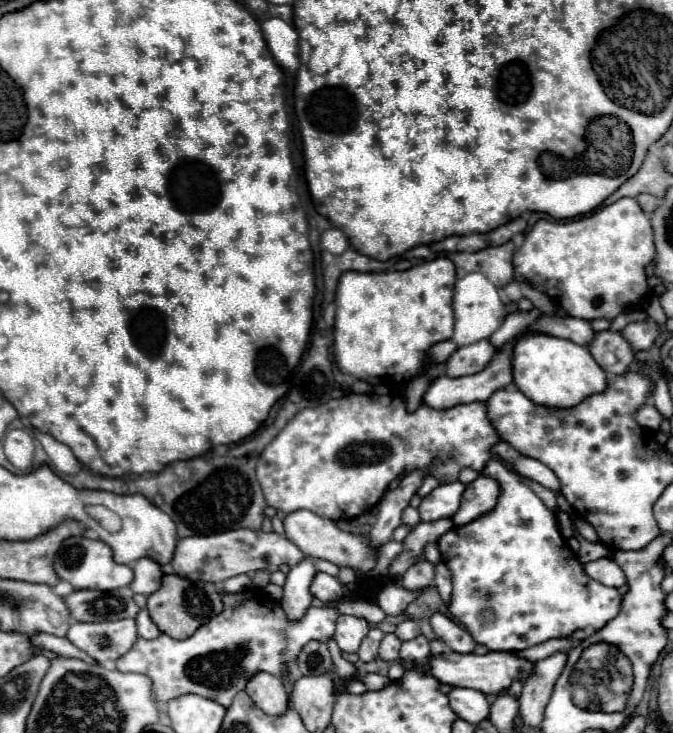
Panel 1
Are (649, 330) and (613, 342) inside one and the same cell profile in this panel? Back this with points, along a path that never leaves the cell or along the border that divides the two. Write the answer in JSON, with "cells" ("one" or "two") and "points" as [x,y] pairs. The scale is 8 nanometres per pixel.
{"cells":"two","points":[[621,332],[624,340],[637,353]]}

